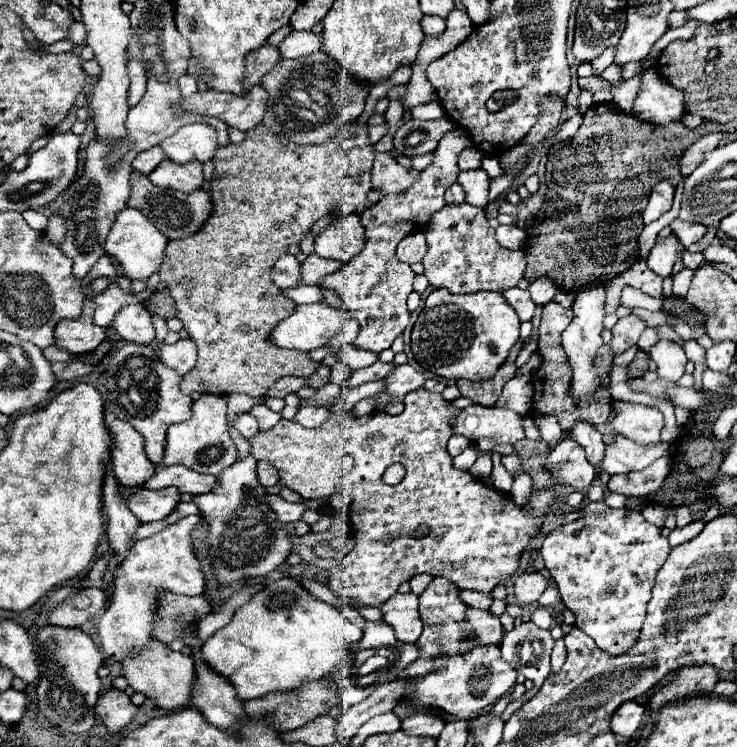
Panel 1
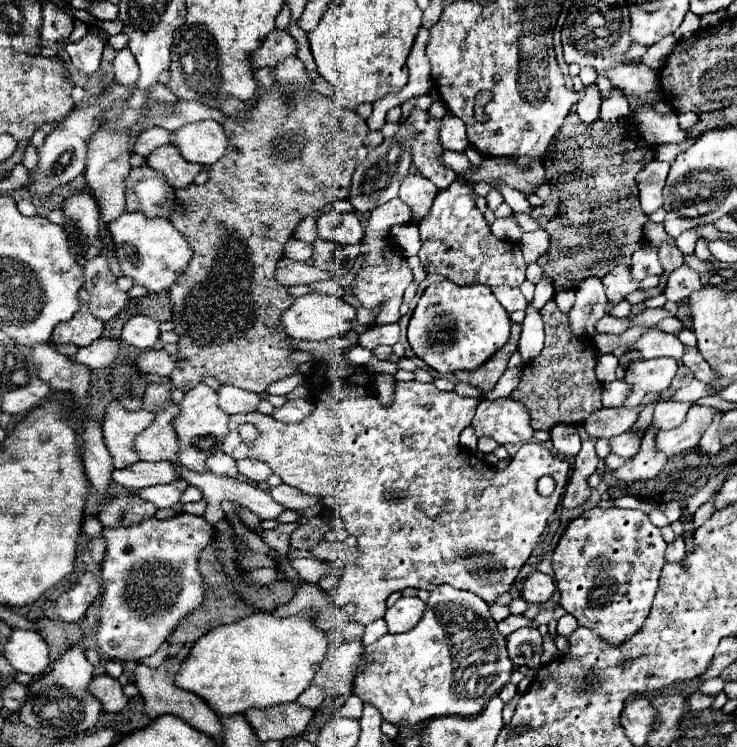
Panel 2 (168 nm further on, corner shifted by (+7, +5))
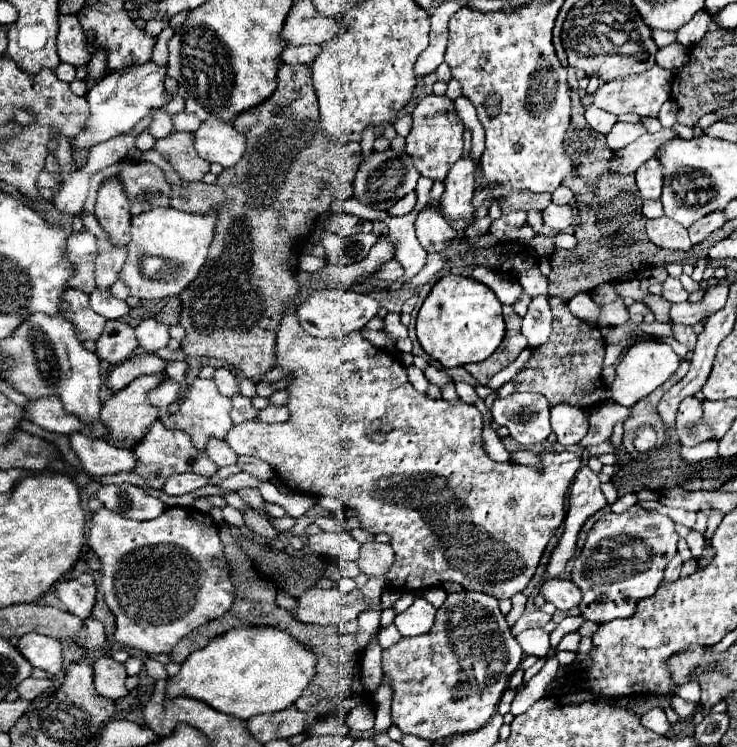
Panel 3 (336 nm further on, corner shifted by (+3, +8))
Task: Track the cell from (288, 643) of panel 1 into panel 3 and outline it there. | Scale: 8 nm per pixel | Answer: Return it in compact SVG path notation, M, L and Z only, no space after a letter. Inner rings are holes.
M247 626L247 628L233 628L231 632L215 636L205 648L191 652L187 660L181 664L179 674L169 678L167 696L199 698L219 712L235 714L237 718L249 720L251 716L277 712L295 704L295 700L301 696L301 692L305 690L305 686L311 682L313 676L315 676L315 650L309 644L303 644L291 634L273 626L251 626L251 628Z

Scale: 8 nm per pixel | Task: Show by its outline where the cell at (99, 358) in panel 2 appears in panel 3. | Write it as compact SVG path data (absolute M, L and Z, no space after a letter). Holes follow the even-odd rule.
M109 320L105 324L103 334L97 340L97 356L101 360L107 360L109 364L121 364L123 360L127 360L133 350L137 348L137 338L135 332L129 324L117 322L117 320Z

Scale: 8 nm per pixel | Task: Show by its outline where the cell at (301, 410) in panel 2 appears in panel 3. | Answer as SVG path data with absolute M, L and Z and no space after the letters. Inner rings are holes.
M267 406L265 410L259 412L259 420L263 422L285 422L289 420L289 408L287 406Z

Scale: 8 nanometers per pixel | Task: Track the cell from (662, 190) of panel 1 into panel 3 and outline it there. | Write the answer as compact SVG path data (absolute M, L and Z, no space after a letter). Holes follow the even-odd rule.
M647 160L637 172L635 180L639 186L639 192L647 200L657 200L661 196L661 180L663 180L663 166L659 160Z

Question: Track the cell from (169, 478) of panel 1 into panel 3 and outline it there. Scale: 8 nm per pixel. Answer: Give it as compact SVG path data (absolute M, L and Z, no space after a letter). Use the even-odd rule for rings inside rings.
M71 434L71 448L77 452L83 468L91 476L133 472L137 458L131 450L115 448L105 440L87 440L83 434Z

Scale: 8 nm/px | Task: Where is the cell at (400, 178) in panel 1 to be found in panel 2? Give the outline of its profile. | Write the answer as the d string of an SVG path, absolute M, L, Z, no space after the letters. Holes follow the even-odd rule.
M409 173L405 177L405 181L399 189L399 197L401 197L401 201L405 201L411 207L413 223L419 223L421 219L427 217L427 211L431 209L431 203L435 199L437 191L439 189L419 173Z

